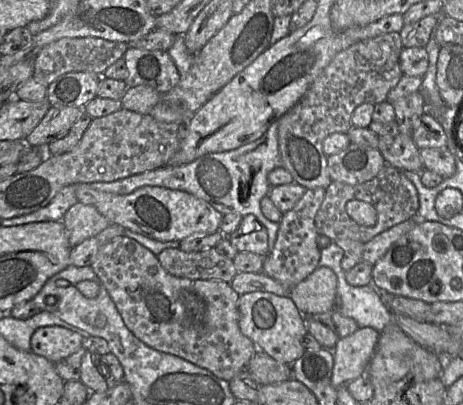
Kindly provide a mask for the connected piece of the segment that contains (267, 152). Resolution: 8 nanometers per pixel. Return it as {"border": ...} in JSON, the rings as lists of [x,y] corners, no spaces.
{"border":[[[276,121],[261,138],[234,150],[211,153],[185,165],[165,165],[116,181],[85,184],[95,190],[118,195],[130,194],[144,186],[164,187],[184,191],[203,199],[223,215],[237,213],[244,217],[252,214],[266,228],[271,249],[276,241],[279,223],[265,217],[260,203],[265,196],[268,196],[272,187],[268,179],[269,173],[279,166],[281,158],[278,146],[278,121]]]}

